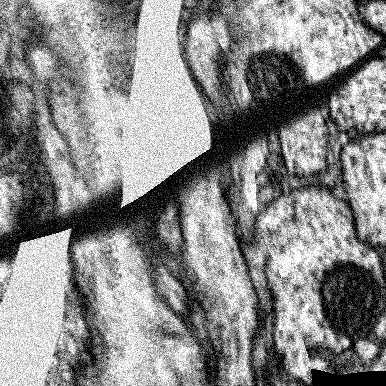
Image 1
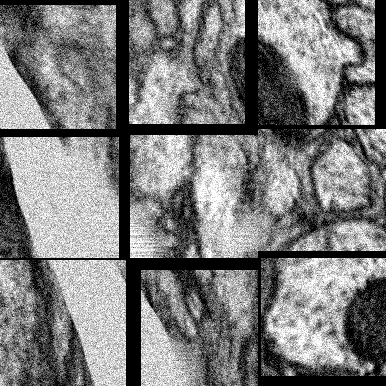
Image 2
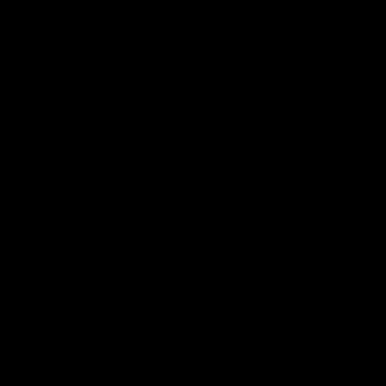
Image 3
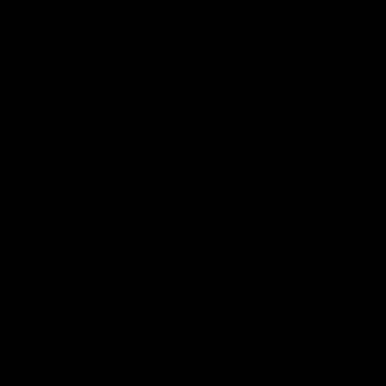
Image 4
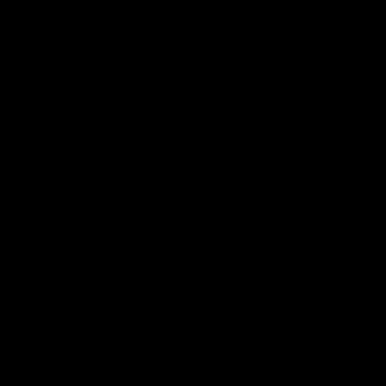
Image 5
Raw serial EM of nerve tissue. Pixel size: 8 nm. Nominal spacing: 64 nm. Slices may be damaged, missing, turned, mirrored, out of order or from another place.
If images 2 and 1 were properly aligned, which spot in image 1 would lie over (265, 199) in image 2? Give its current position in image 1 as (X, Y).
(244, 191)

